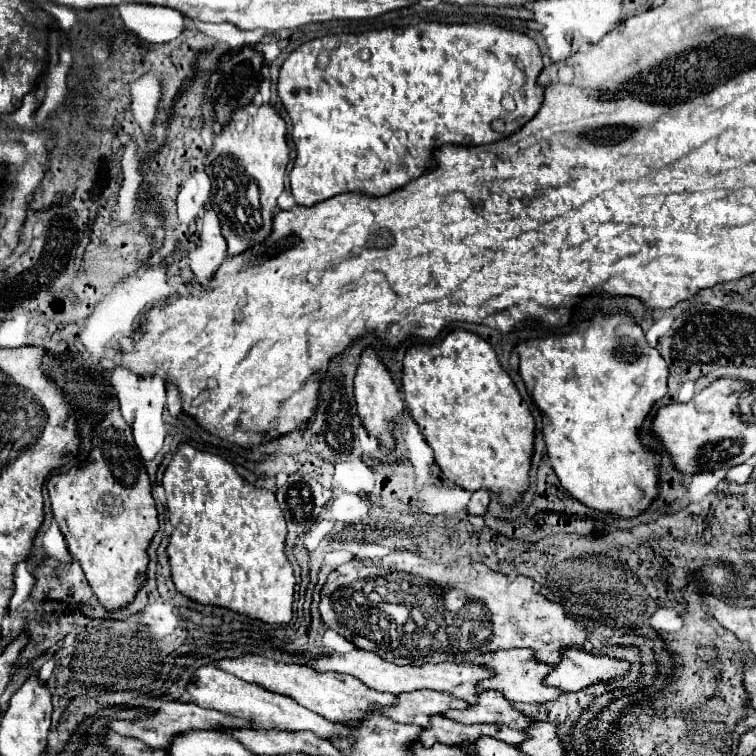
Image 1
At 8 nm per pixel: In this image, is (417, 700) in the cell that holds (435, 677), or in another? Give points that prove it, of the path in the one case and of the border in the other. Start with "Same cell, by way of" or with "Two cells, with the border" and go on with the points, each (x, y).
Two cells, with the border (397, 696), (402, 693), (419, 690), (441, 691), (442, 693), (451, 693), (454, 697), (459, 697), (464, 699), (464, 701), (469, 701), (471, 706)

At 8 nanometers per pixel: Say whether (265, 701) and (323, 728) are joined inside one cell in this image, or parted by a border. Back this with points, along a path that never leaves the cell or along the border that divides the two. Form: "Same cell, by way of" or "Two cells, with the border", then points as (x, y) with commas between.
Same cell, by way of (289, 718)

